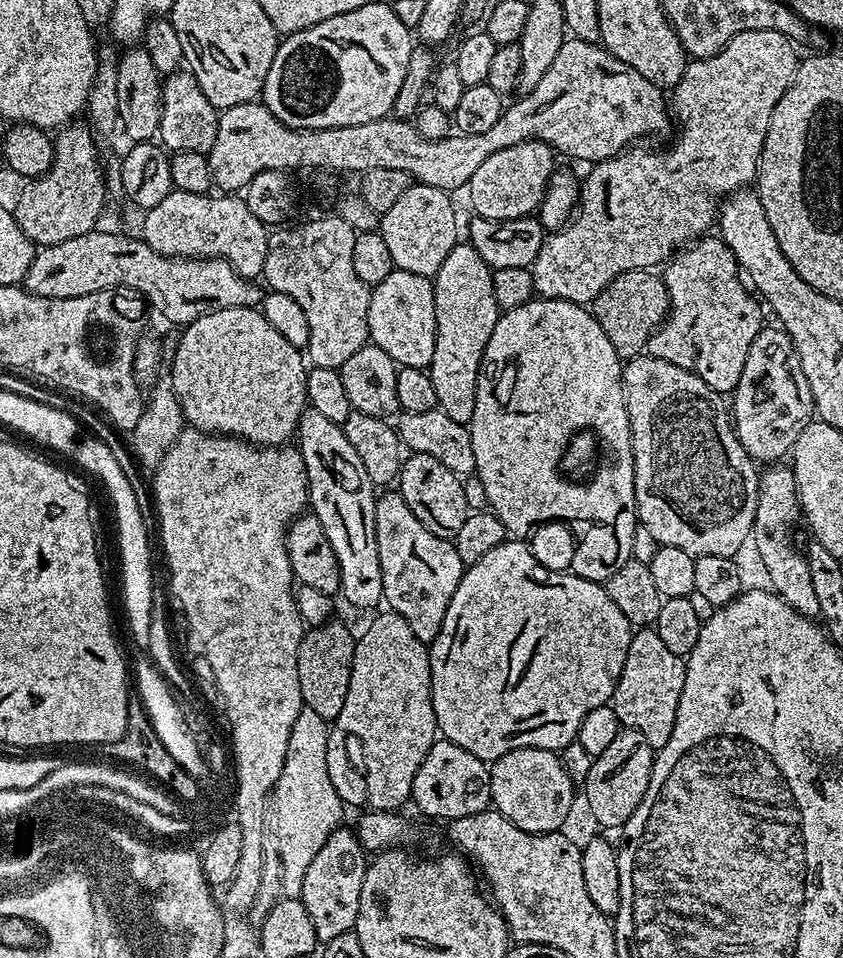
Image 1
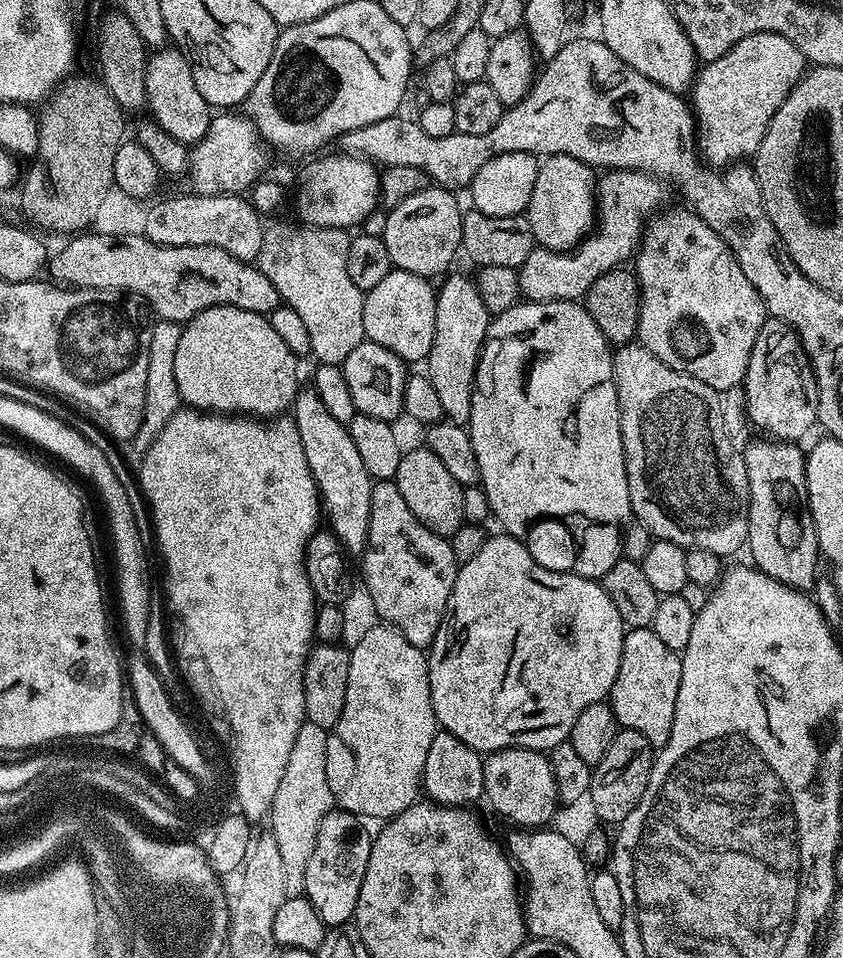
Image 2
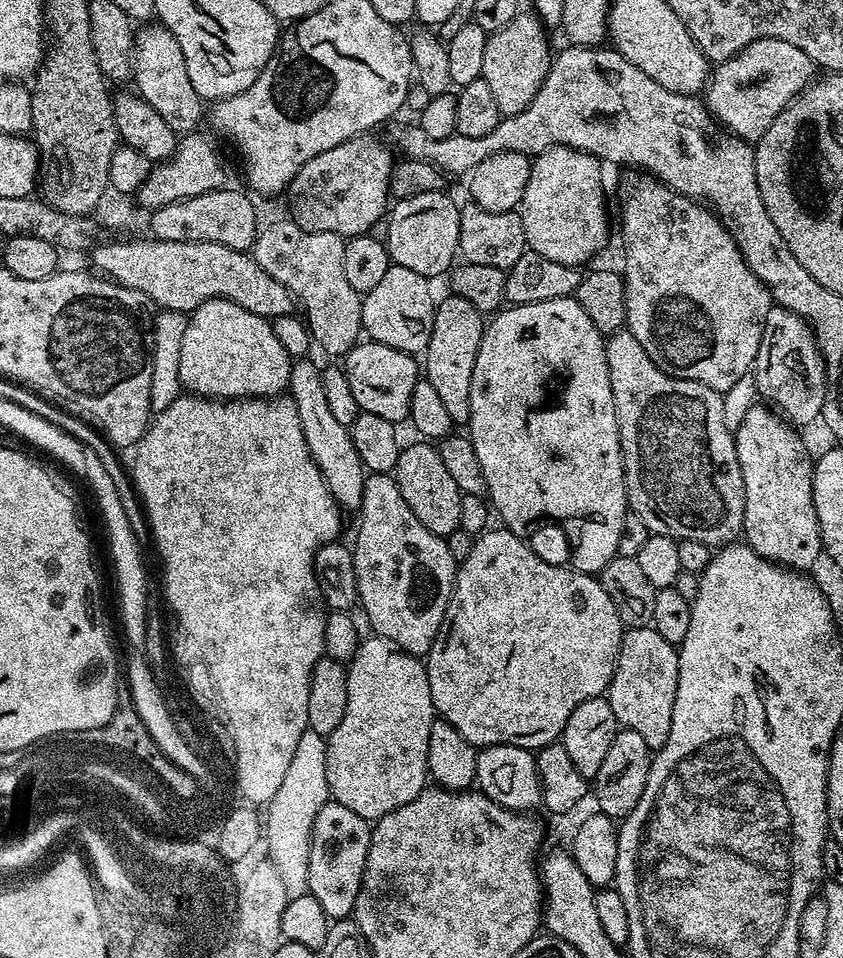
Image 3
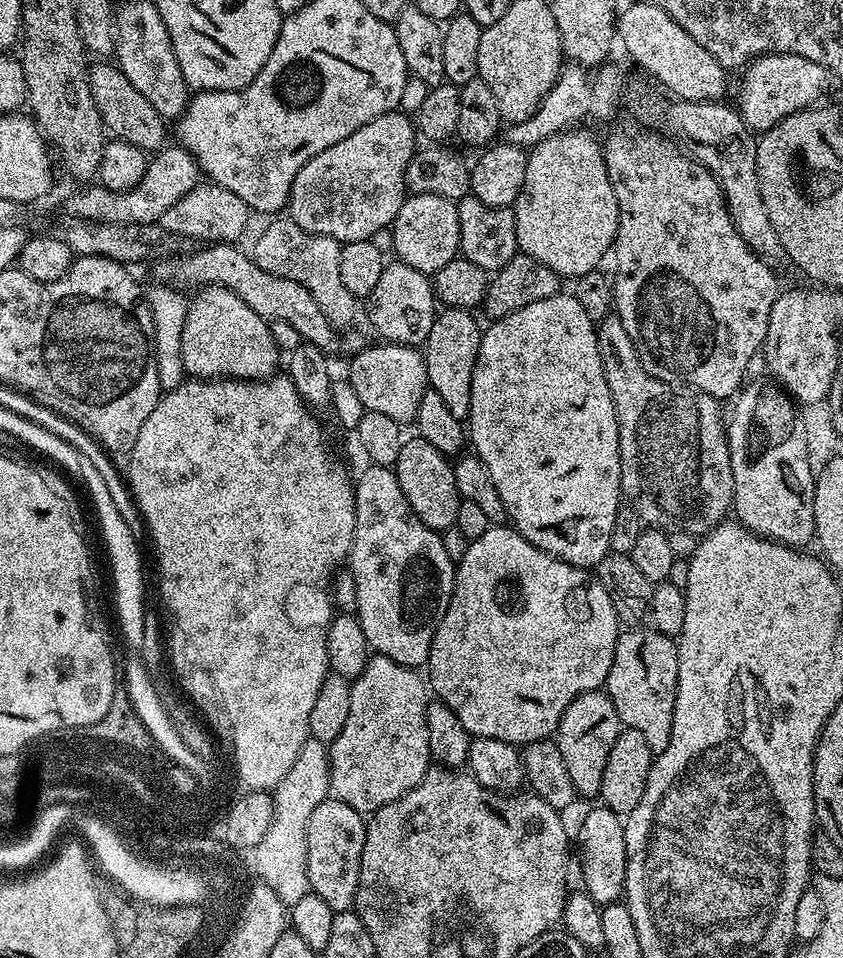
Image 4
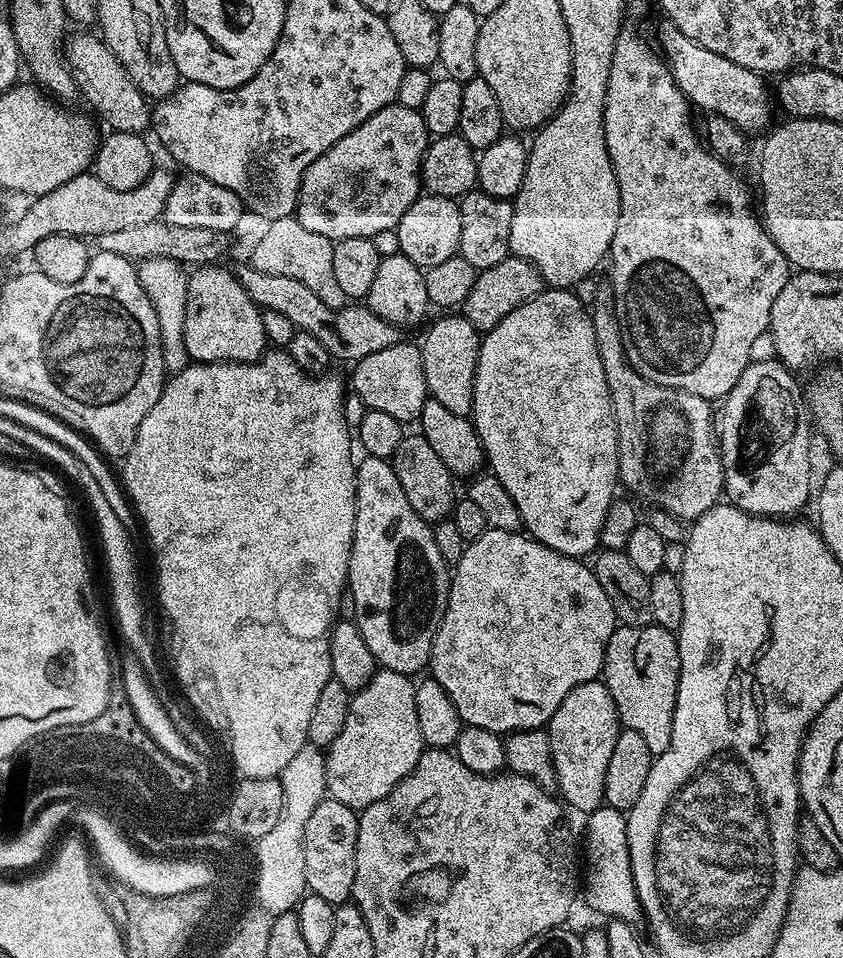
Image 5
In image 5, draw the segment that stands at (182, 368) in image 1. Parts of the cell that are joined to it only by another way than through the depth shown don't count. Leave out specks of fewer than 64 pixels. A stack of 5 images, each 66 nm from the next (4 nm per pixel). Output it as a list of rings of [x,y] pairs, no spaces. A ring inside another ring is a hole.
[[[200,266],[188,277],[188,293],[186,294],[186,354],[189,361],[197,364],[253,364],[264,355],[269,347],[266,338],[266,330],[262,330],[262,310],[246,294],[246,290],[241,286],[239,277],[234,273],[227,272],[224,266]]]

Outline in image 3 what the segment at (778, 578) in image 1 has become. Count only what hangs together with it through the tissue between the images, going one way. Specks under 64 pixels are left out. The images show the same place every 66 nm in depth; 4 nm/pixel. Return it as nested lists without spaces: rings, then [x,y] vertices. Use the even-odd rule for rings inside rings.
[[[763,403],[756,404],[740,420],[740,425],[735,425],[734,435],[736,437],[736,453],[738,454],[738,466],[742,466],[742,486],[746,490],[746,510],[744,511],[743,539],[762,558],[771,560],[774,564],[783,564],[785,568],[797,570],[812,570],[816,559],[822,556],[822,545],[820,543],[820,527],[818,526],[818,514],[814,510],[814,498],[812,497],[812,469],[814,467],[813,457],[808,457],[808,448],[804,440],[799,436],[797,429],[789,424],[783,416],[777,414],[771,407]]]

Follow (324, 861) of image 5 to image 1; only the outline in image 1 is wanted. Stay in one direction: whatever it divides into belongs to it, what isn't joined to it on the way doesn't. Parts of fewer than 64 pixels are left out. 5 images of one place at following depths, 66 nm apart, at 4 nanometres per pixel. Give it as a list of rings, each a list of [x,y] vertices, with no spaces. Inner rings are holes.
[[[351,827],[335,828],[326,838],[326,846],[306,866],[306,878],[302,878],[302,890],[298,899],[306,906],[310,922],[314,922],[317,941],[327,942],[338,934],[353,931],[358,918],[358,898],[362,898],[362,878],[366,878],[369,857],[360,845],[360,837]]]

